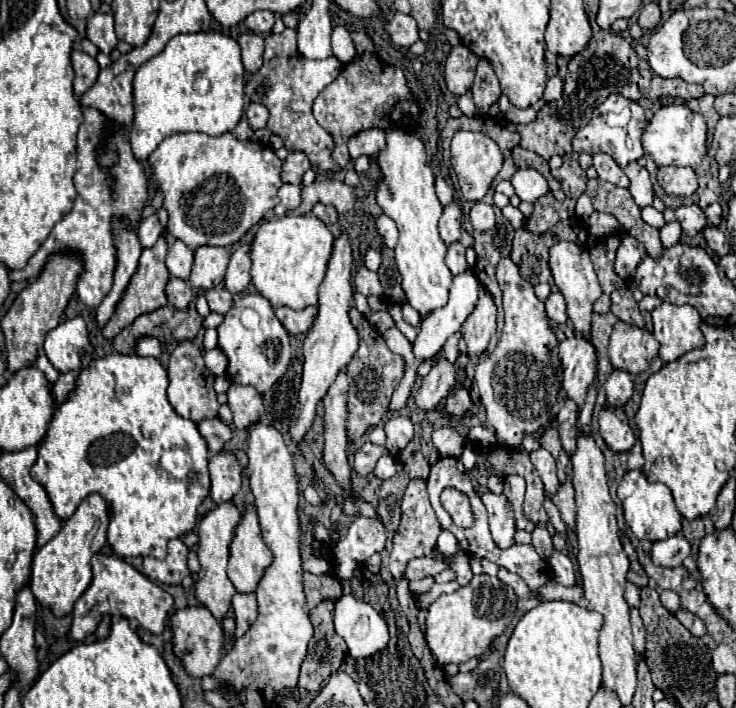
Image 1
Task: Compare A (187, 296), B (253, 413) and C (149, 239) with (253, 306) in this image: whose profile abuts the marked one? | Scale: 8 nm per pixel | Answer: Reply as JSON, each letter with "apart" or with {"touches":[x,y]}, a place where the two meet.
{"A":"apart","B":{"touches":[248,384]},"C":"apart"}

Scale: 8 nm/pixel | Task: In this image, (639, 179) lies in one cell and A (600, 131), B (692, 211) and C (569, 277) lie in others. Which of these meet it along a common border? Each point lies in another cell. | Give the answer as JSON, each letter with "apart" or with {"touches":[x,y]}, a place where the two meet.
{"A":{"touches":[629,163]},"B":"apart","C":"apart"}

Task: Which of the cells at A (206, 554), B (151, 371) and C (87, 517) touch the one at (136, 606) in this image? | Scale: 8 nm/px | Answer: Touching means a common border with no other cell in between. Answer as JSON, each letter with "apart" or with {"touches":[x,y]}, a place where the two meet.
{"A":"apart","B":{"touches":[121,557]},"C":{"touches":[89,583]}}

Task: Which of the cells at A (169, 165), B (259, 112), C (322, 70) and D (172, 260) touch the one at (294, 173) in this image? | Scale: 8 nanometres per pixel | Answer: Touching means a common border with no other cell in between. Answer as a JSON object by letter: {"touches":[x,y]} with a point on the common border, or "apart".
{"A":{"touches":[280,173]},"B":"apart","C":{"touches":[305,154]},"D":"apart"}

